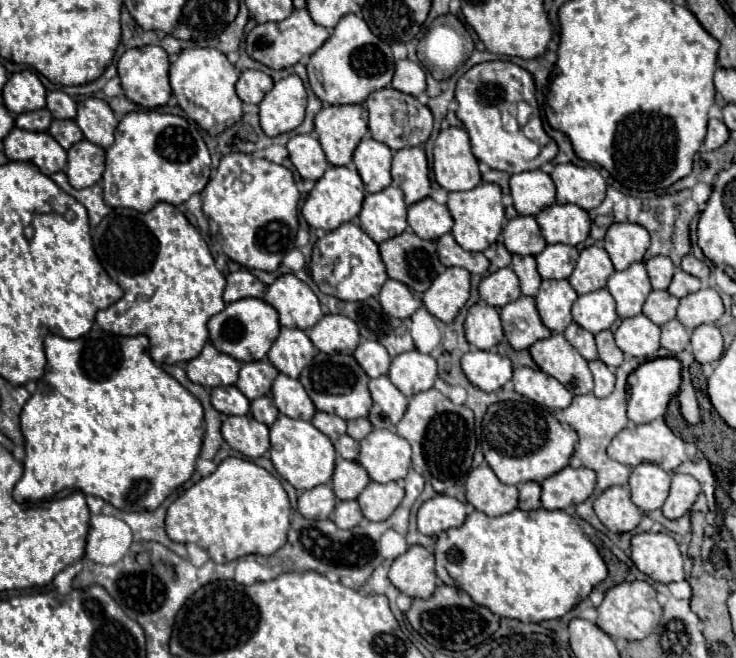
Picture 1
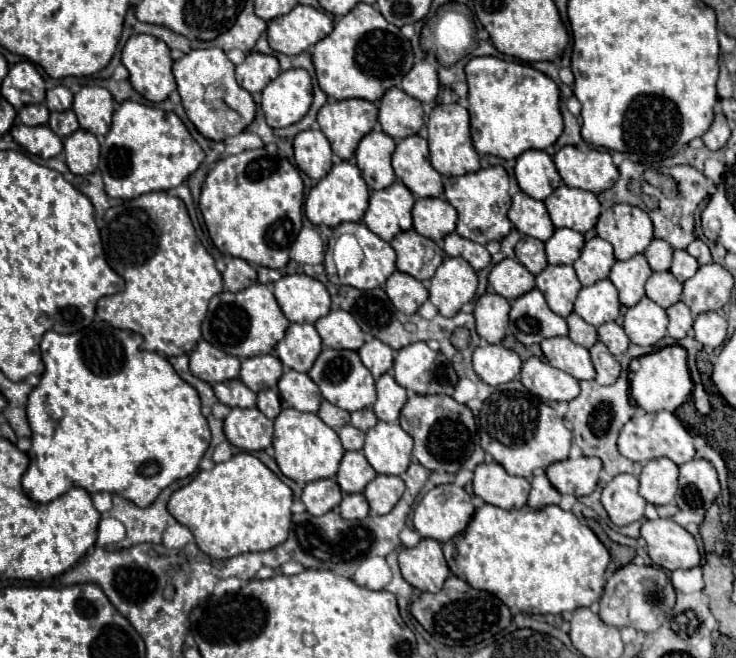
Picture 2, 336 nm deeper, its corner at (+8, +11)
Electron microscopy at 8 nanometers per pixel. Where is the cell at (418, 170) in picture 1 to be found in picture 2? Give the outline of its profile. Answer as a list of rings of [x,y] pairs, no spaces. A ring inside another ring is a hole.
[[[419,135],[405,137],[393,153],[393,169],[415,197],[439,197],[443,191],[441,175],[431,167],[427,141]]]

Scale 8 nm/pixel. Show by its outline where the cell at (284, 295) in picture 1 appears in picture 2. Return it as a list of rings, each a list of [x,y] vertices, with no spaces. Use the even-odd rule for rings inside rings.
[[[305,273],[281,277],[273,285],[273,293],[291,323],[315,323],[329,313],[329,291],[321,281]]]

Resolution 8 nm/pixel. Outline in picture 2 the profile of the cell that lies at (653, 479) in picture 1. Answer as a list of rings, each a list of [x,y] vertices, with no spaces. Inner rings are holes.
[[[667,457],[647,461],[639,475],[639,495],[653,505],[671,503],[677,489],[677,475],[677,465]]]

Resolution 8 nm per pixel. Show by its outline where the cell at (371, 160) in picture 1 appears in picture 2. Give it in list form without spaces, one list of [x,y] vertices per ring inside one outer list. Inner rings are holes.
[[[379,129],[367,133],[359,141],[355,159],[369,189],[385,189],[395,181],[395,173],[391,167],[393,151],[395,151],[395,141]]]

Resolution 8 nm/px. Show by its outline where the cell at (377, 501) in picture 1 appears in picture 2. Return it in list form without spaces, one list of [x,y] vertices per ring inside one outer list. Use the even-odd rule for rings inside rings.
[[[377,475],[363,491],[363,495],[369,501],[369,507],[377,515],[389,513],[395,503],[401,499],[405,491],[405,483],[401,477],[391,477],[391,475]]]

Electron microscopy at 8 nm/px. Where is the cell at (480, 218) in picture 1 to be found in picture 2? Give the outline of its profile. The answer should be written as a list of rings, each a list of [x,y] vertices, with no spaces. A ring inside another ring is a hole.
[[[503,167],[479,169],[463,177],[445,177],[445,199],[457,209],[457,233],[469,241],[487,245],[489,241],[501,241],[511,231],[511,221],[507,219],[507,209],[511,205],[509,197],[509,175]]]

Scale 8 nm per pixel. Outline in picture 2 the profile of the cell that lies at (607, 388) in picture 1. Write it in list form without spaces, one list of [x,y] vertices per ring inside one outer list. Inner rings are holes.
[[[597,341],[597,343],[589,349],[589,353],[591,353],[593,367],[595,367],[595,371],[597,371],[595,381],[597,381],[599,385],[611,385],[611,383],[615,383],[617,377],[619,377],[619,373],[621,373],[621,365],[619,365],[619,361],[609,353],[609,349],[607,349],[601,341]]]

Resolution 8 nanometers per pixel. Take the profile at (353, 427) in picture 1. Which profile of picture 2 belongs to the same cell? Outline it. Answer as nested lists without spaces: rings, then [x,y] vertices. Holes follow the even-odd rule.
[[[361,409],[361,411],[351,413],[351,425],[361,429],[361,431],[371,429],[375,423],[377,423],[377,417],[375,417],[373,409]]]

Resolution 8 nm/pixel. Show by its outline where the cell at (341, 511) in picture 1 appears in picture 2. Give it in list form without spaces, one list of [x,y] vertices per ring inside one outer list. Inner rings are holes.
[[[345,493],[339,503],[339,515],[343,519],[363,519],[369,513],[367,499],[363,493]]]

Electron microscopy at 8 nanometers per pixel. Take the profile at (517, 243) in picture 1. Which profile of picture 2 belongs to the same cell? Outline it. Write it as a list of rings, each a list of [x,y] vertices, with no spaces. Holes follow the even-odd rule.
[[[521,191],[513,195],[513,203],[507,215],[519,233],[529,235],[533,239],[547,241],[555,231],[555,227],[551,225],[551,219],[547,217],[545,205]]]

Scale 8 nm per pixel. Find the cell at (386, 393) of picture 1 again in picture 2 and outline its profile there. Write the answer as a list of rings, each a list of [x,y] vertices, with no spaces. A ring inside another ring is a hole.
[[[383,373],[377,381],[377,401],[373,405],[373,411],[377,415],[379,421],[387,421],[387,423],[395,423],[399,419],[399,411],[407,401],[407,391],[397,385],[397,381],[393,379],[393,375]]]

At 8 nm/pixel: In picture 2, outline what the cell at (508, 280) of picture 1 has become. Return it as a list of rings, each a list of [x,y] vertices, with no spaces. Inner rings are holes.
[[[503,259],[491,269],[489,285],[501,297],[513,301],[535,287],[535,277],[517,259]]]

